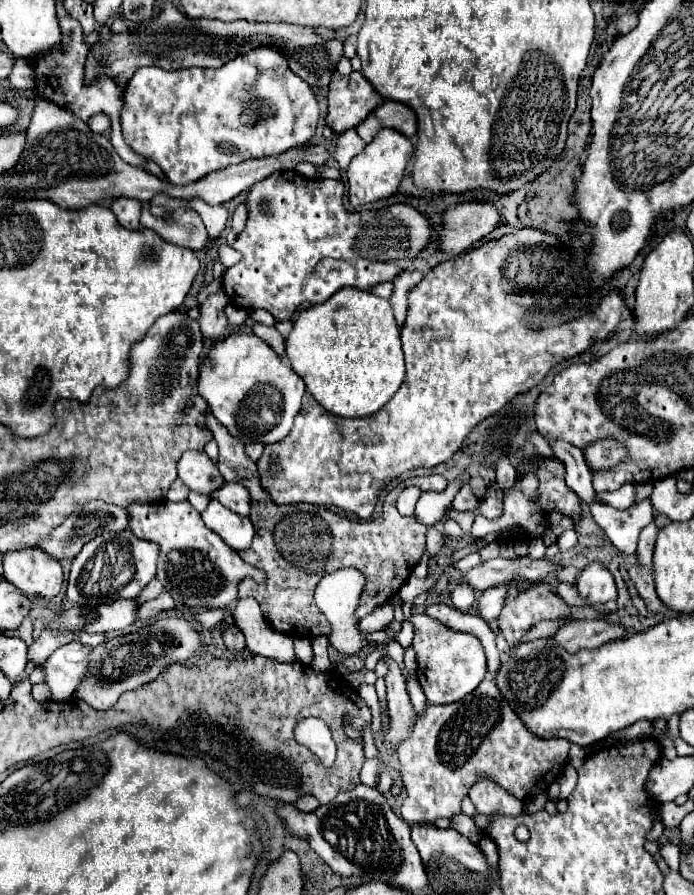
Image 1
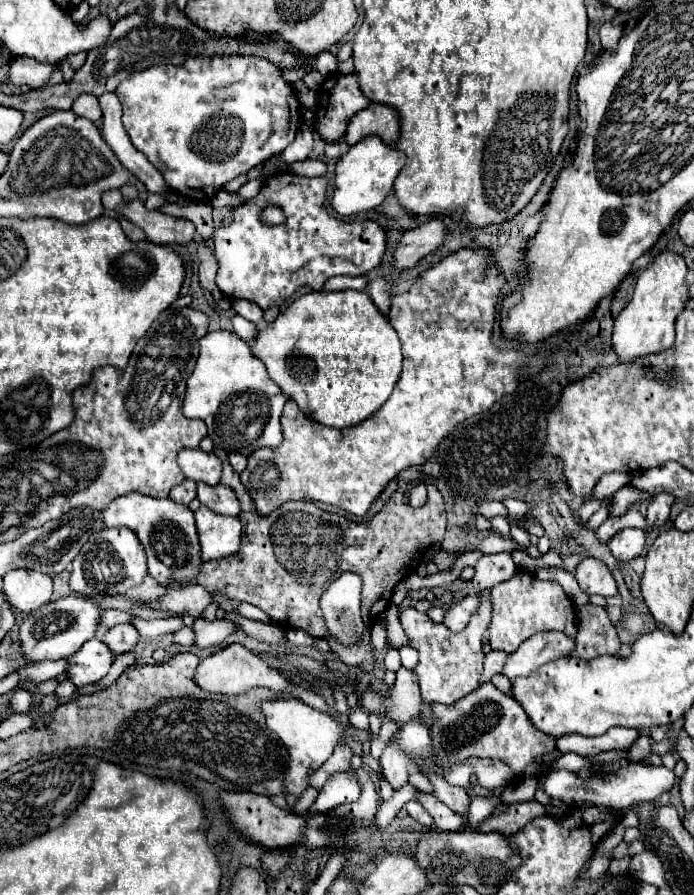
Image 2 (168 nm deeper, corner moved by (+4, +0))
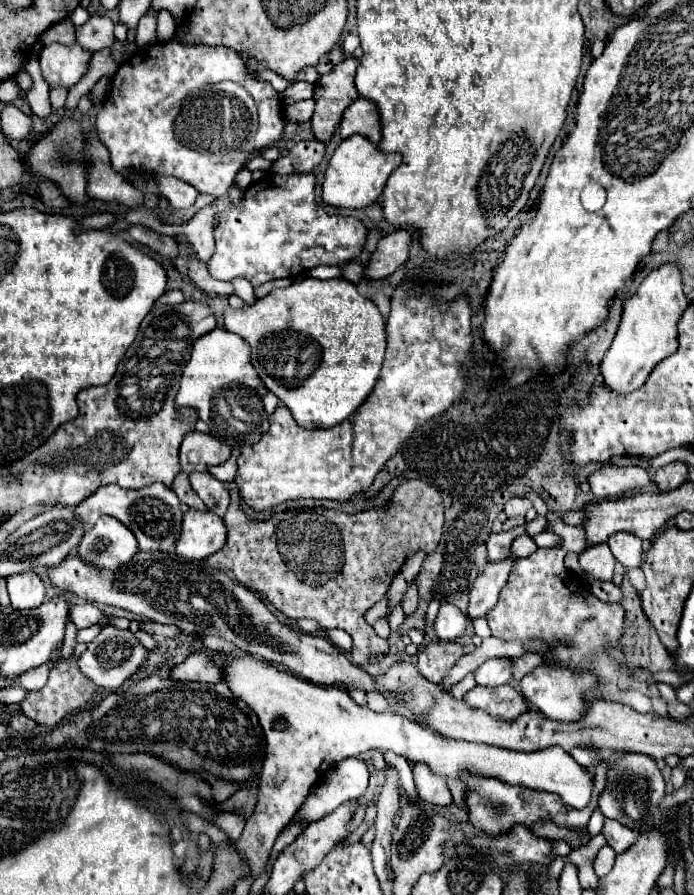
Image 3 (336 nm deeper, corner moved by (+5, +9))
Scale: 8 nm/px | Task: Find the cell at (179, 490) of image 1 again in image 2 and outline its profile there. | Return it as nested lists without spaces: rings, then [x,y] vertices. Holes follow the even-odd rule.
[[[183,480],[181,484],[177,484],[171,490],[169,498],[175,502],[181,502],[181,504],[189,504],[195,498],[195,494],[197,494],[197,484],[193,484],[191,480]]]

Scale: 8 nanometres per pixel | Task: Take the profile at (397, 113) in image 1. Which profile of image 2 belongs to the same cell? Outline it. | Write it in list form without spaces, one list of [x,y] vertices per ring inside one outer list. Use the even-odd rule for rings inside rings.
[[[369,104],[365,110],[353,116],[353,120],[347,126],[345,140],[349,146],[353,146],[365,136],[377,134],[387,144],[395,144],[399,140],[399,132],[401,132],[401,122],[395,108],[387,104]]]

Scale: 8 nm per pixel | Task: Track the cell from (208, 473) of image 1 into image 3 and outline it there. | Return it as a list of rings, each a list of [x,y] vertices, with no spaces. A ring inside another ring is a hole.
[[[192,431],[184,437],[180,447],[180,469],[184,473],[208,471],[208,467],[220,465],[230,457],[232,449],[226,443],[220,443],[216,437]]]

